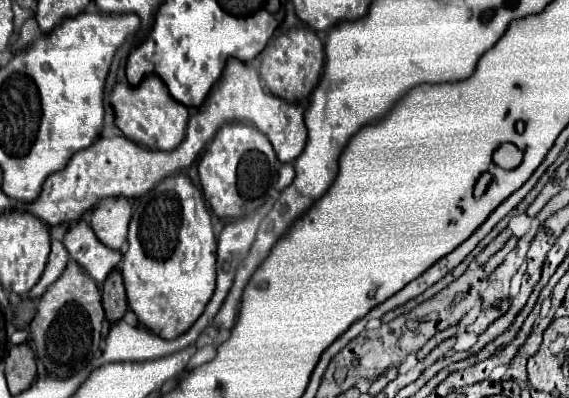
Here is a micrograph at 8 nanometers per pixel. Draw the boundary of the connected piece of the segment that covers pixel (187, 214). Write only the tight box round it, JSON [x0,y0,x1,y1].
[121,173,217,339]

